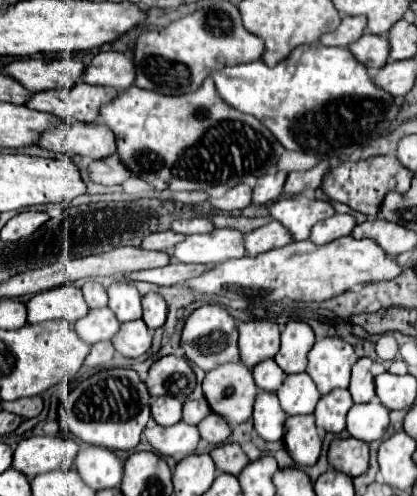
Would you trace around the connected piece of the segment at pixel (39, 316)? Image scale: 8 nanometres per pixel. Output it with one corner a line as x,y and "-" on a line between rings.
60,285
50,291
42,291
34,295
26,307
28,323
42,323
50,319
66,319
68,323
76,323
88,313
84,295
74,285

